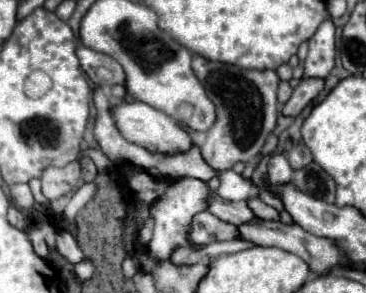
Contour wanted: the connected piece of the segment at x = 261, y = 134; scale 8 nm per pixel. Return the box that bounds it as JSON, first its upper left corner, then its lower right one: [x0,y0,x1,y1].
[193,55,279,171]

